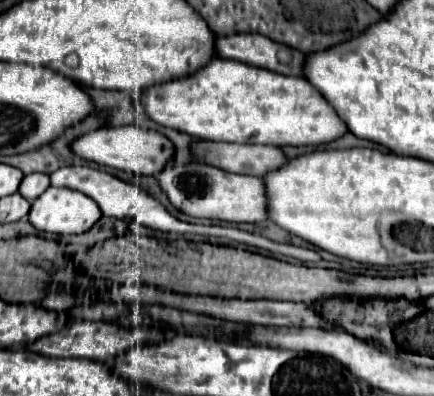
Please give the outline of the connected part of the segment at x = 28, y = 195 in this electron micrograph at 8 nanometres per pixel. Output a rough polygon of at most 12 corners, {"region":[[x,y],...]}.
{"region":[[48,174],[24,176],[18,192],[34,202],[48,186]]}

